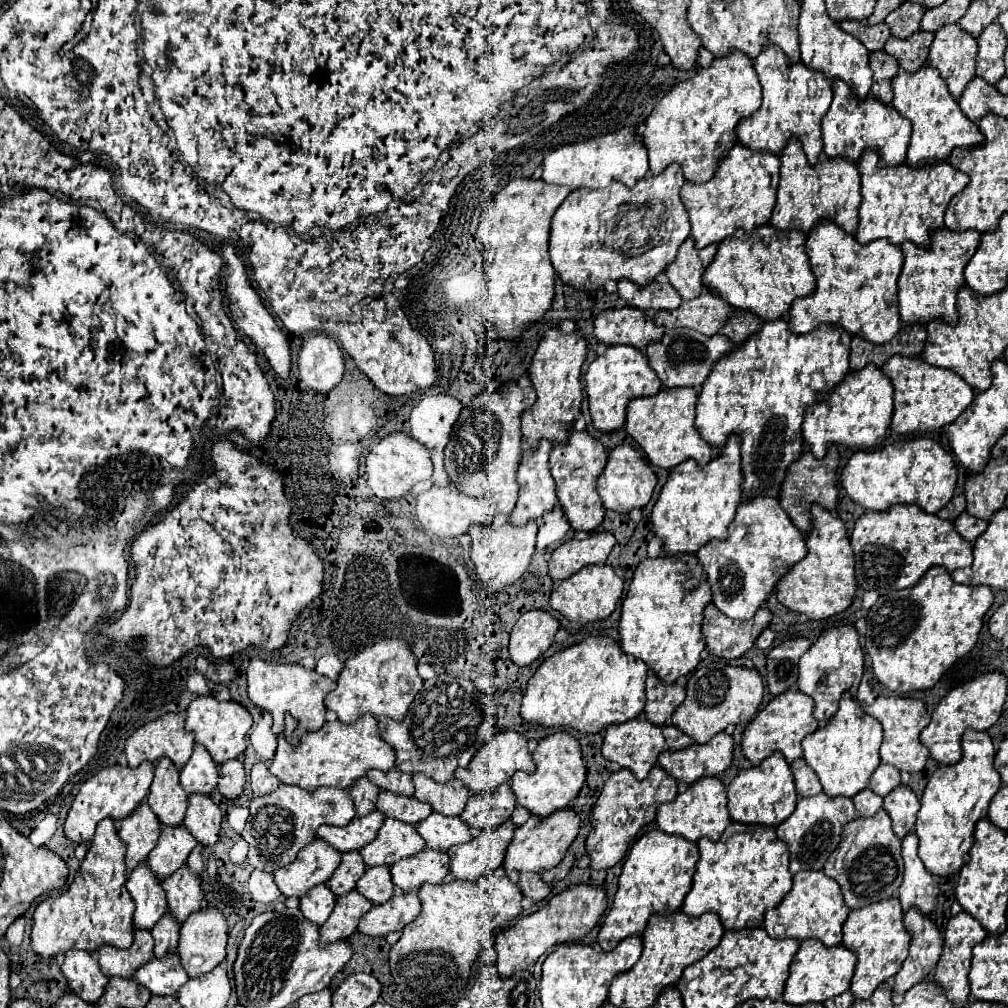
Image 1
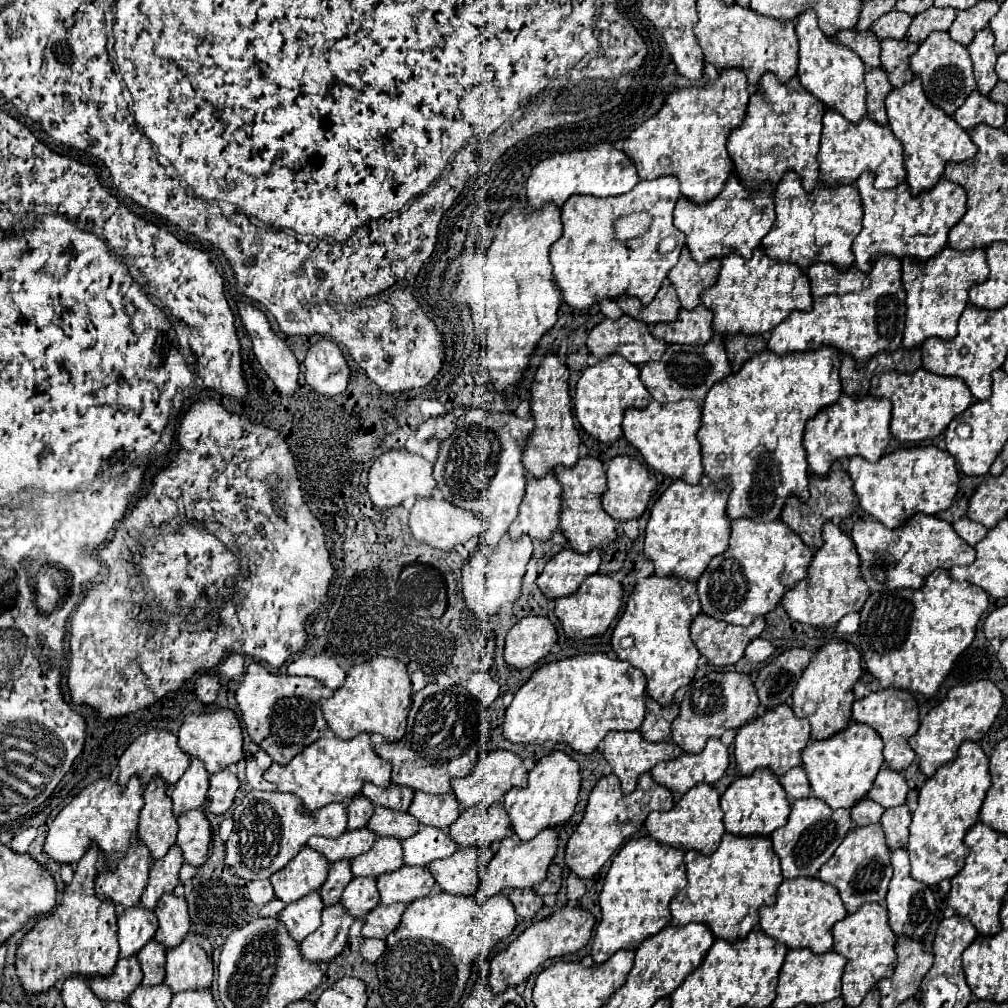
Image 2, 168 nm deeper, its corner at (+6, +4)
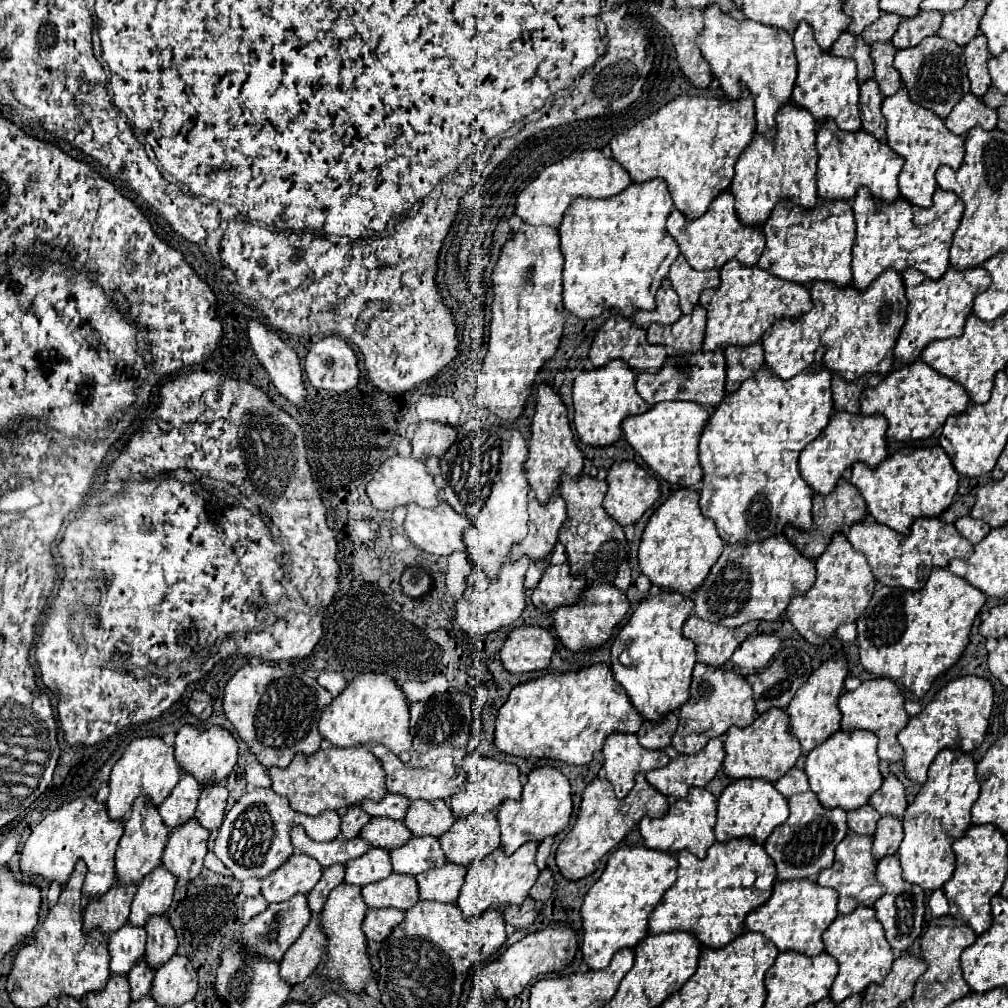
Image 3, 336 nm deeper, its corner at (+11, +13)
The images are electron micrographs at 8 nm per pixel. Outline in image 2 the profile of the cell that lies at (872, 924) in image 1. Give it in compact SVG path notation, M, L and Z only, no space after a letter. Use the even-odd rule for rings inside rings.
M879 903L863 905L857 913L833 925L833 951L847 959L843 973L843 1001L849 1007L857 1007L863 997L873 989L879 979L891 977L897 965L895 957L895 937L889 933L889 923L885 917L885 907Z

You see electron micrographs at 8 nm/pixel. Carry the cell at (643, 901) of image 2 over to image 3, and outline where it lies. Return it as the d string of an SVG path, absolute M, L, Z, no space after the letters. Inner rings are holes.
M622 846L616 852L610 854L606 868L602 876L594 882L594 886L588 890L584 904L582 904L582 928L584 928L584 938L582 938L582 954L586 964L592 970L602 970L610 964L614 952L620 948L634 948L640 940L648 936L648 916L664 896L664 892L676 882L676 870L678 870L678 860L670 852L662 850L652 850L646 846Z

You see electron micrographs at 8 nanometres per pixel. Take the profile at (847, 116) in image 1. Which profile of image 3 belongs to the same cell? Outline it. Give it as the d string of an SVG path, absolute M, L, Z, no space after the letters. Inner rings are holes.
M824 120L818 124L816 132L816 150L820 154L818 160L818 196L822 200L848 200L854 198L858 186L870 188L872 196L884 202L892 202L898 198L898 174L902 170L904 158L892 152L886 142L872 138L870 132L844 132L832 124L832 120Z

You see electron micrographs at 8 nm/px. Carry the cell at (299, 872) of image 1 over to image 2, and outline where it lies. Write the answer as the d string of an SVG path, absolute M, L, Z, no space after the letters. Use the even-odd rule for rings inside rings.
M303 847L301 853L289 865L285 865L285 869L271 877L271 885L277 899L283 903L293 903L313 891L319 891L327 879L327 871L329 863L325 857L319 857L317 851Z

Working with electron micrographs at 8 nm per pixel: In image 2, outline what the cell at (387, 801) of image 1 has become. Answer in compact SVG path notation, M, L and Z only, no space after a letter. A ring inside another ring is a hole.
M375 809L369 825L377 837L395 837L399 841L417 833L419 825L409 813L389 813L389 809Z

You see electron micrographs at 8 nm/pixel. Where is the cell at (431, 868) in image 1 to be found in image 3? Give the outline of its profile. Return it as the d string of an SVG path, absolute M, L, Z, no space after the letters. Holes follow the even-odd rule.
M392 872L388 878L378 880L376 884L366 884L362 888L362 896L370 908L394 906L408 910L418 902L420 892L416 892L414 876L396 876L396 872Z

